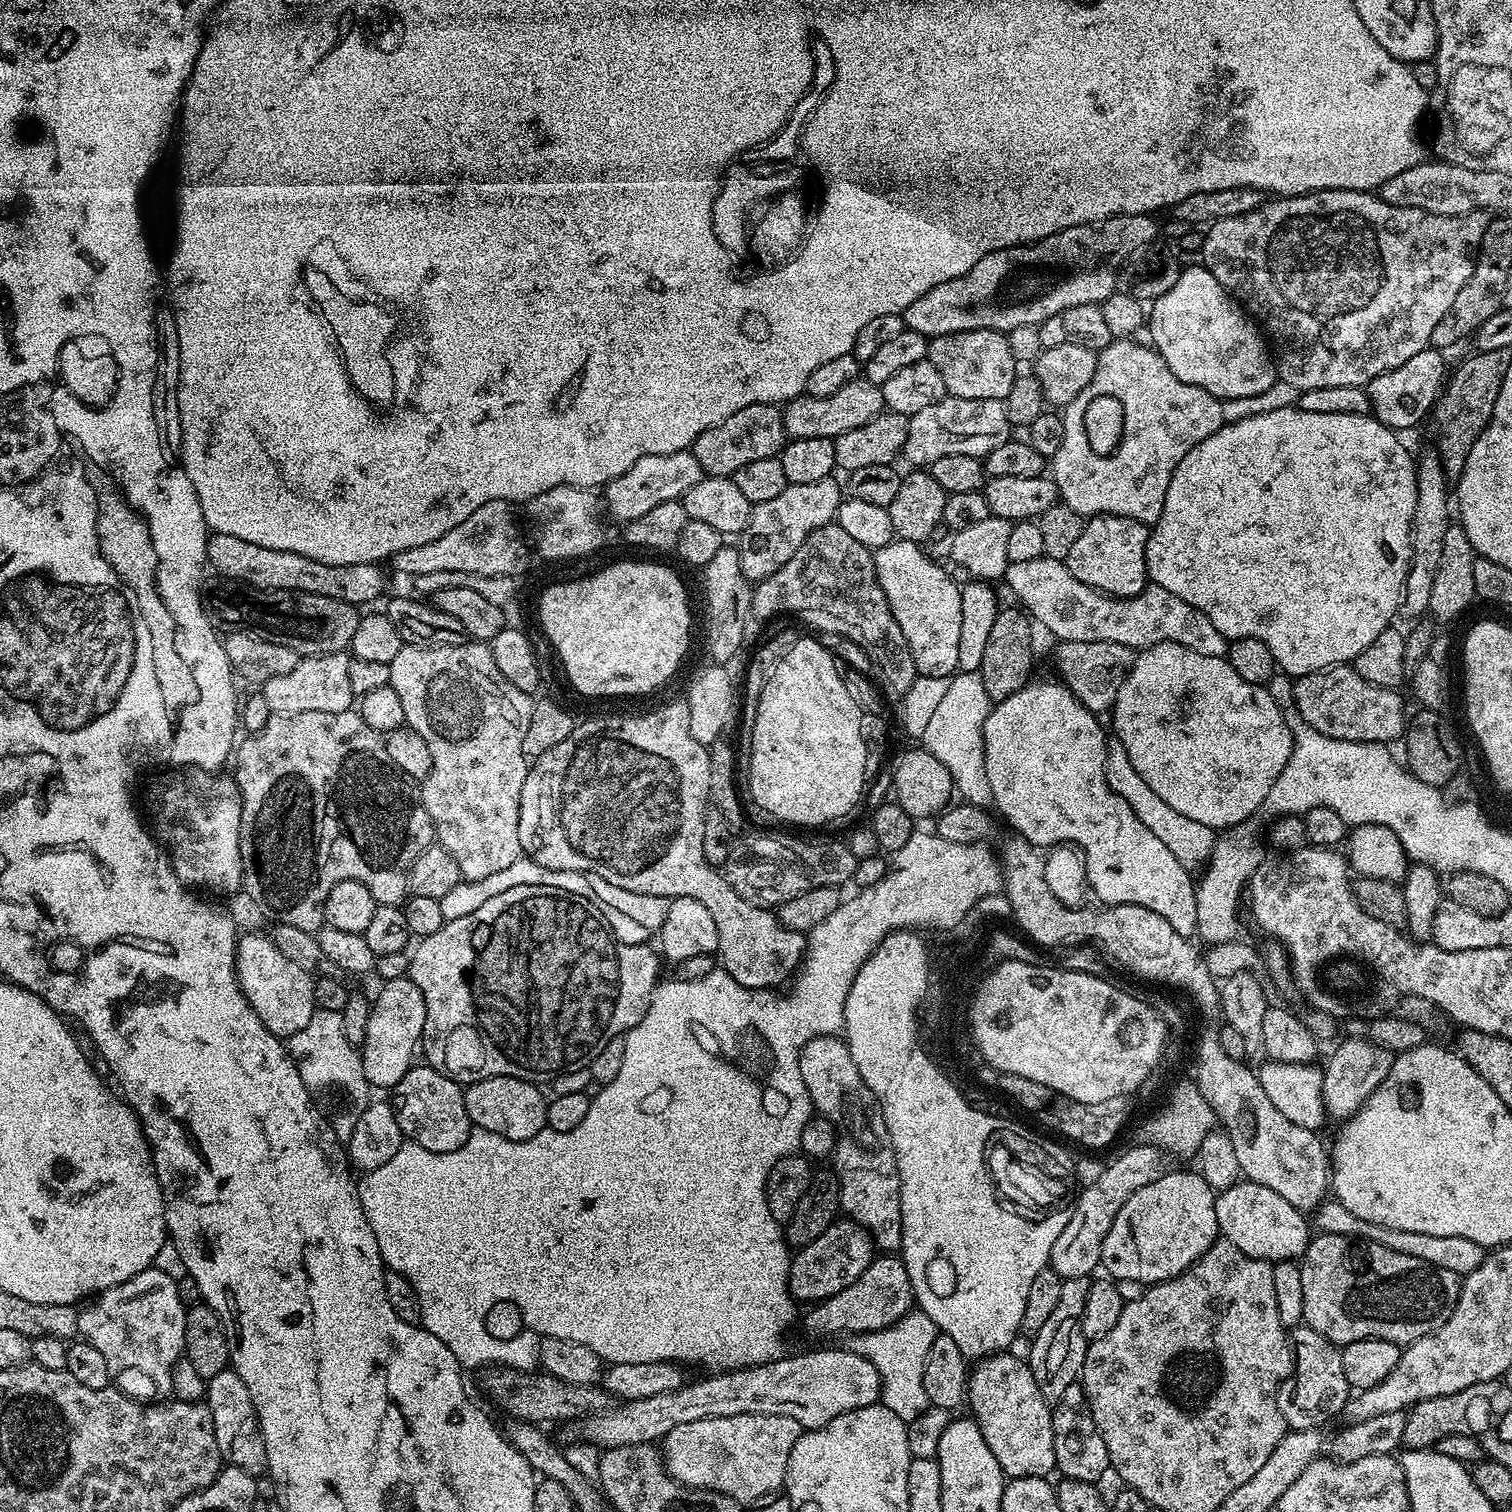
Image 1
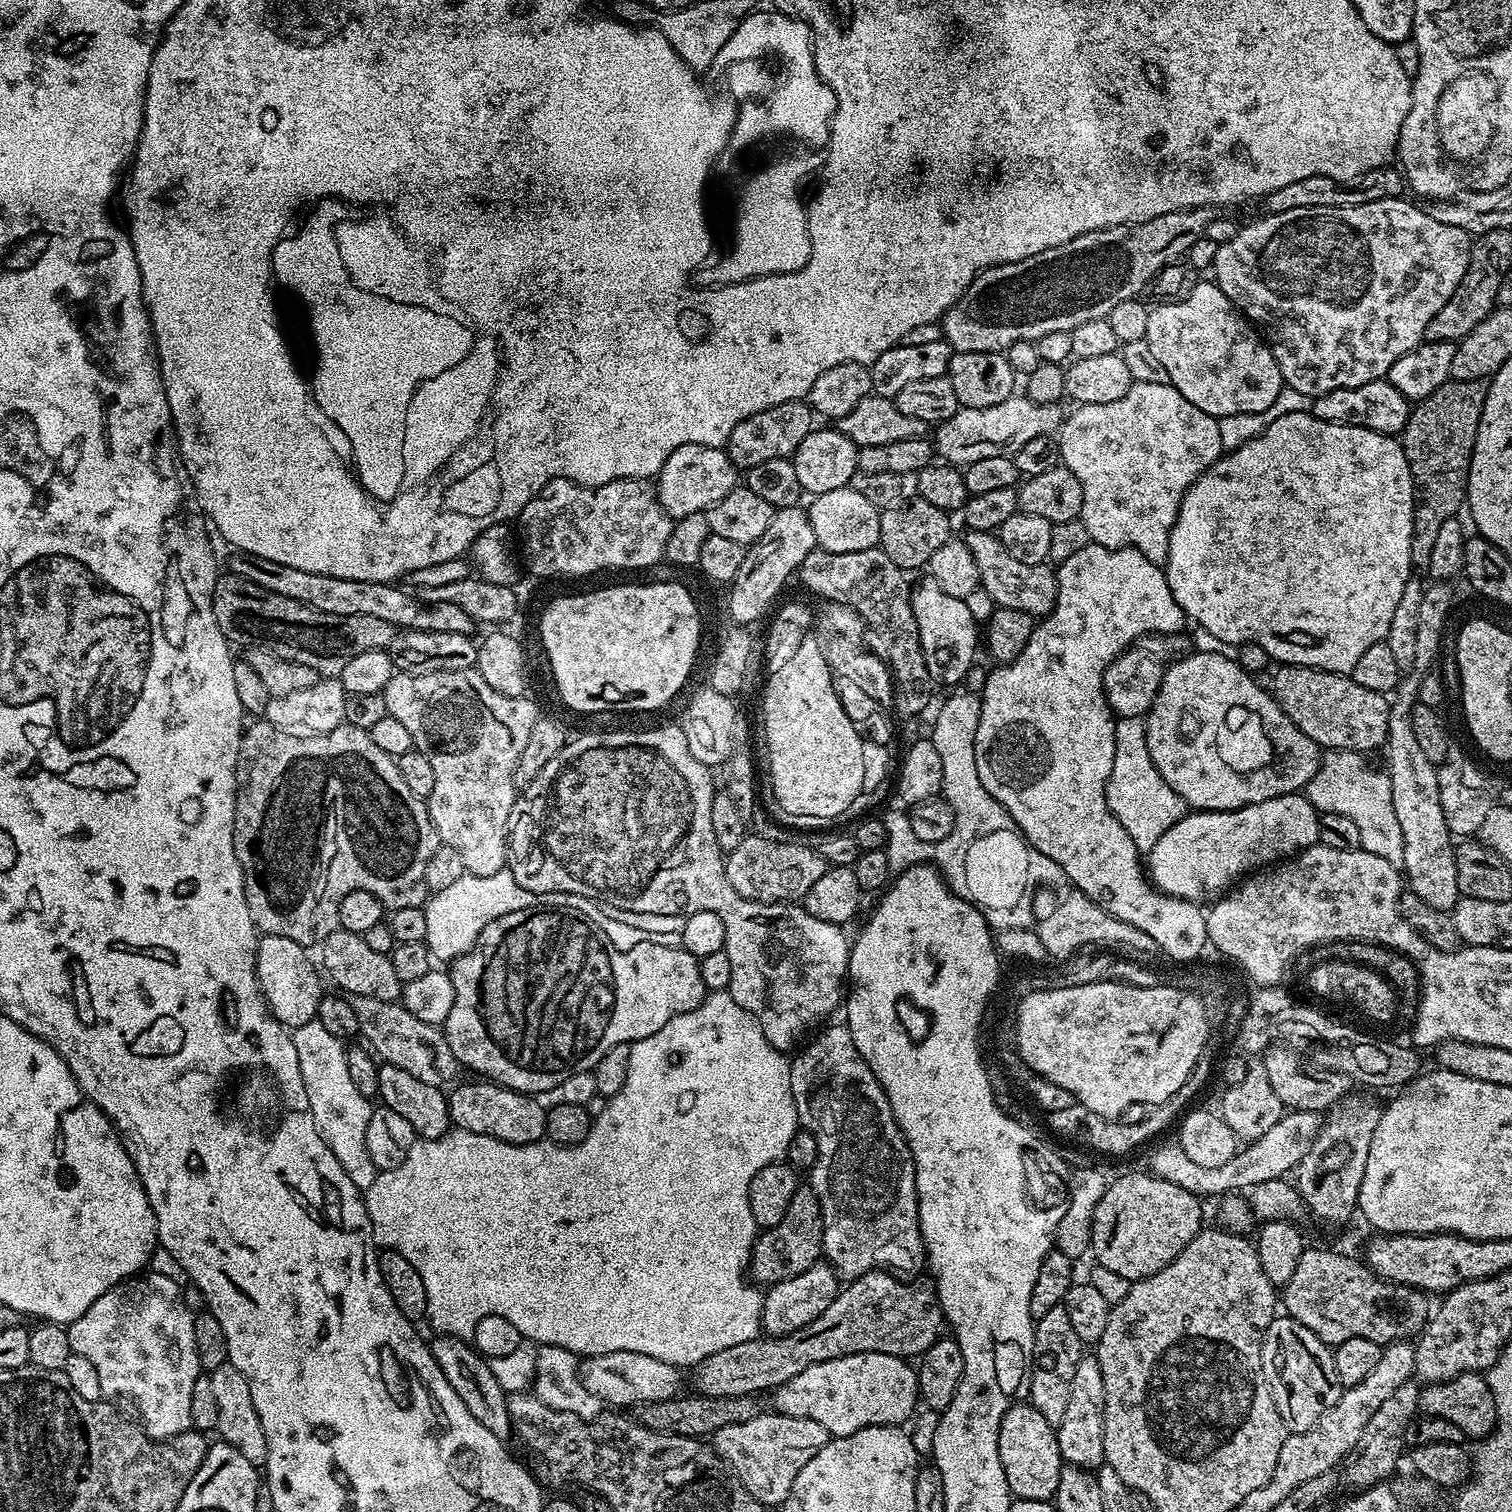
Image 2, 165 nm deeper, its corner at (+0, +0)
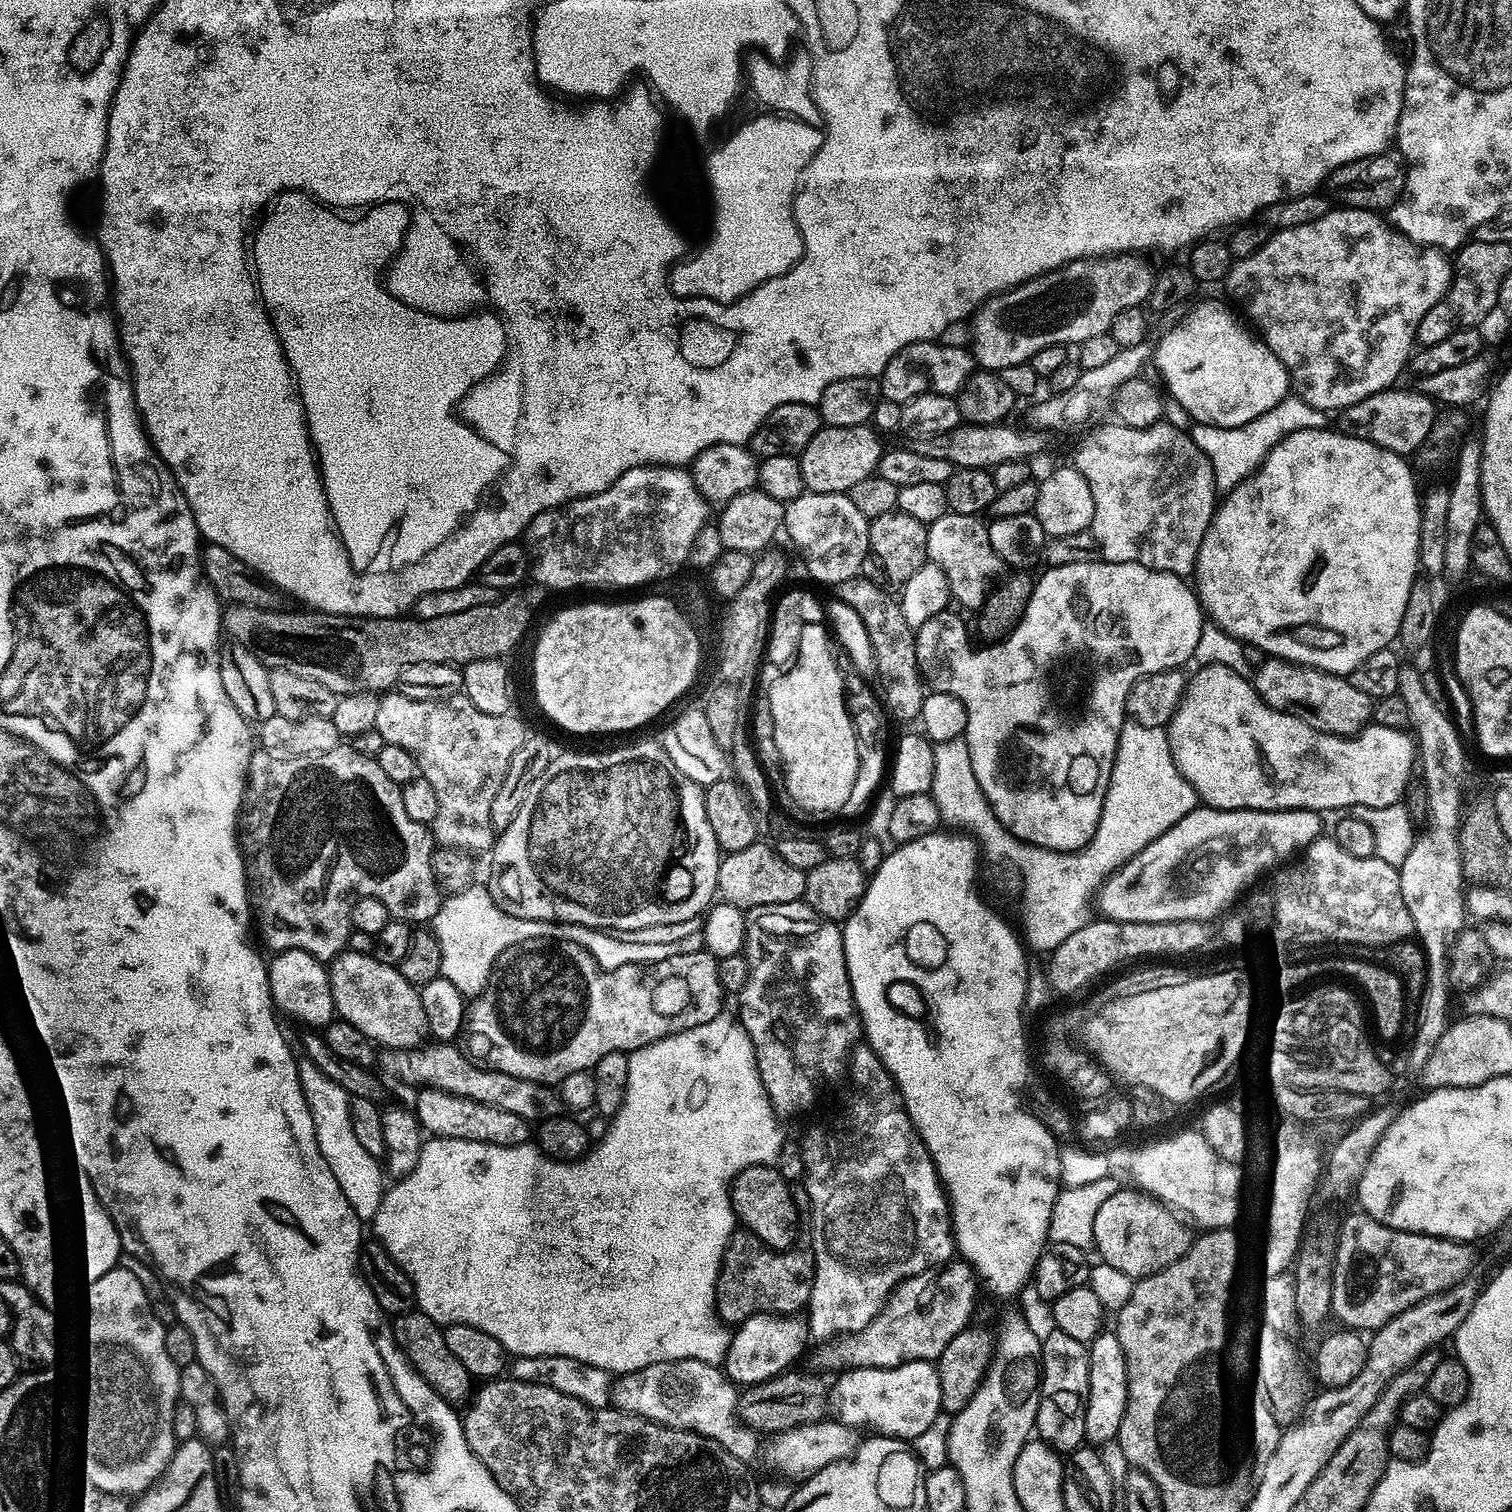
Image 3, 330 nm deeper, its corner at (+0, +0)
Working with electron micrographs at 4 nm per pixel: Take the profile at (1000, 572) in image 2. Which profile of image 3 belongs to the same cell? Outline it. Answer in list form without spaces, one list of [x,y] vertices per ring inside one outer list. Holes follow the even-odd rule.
[[[949,510],[942,518],[938,518],[938,522],[928,525],[929,561],[938,565],[945,572],[949,580],[951,599],[956,604],[958,602],[962,607],[972,608],[972,610],[979,610],[988,601],[990,589],[1001,579],[1002,562],[998,558],[998,554],[994,554],[994,546],[990,546],[988,524],[982,521],[980,516],[967,516]]]

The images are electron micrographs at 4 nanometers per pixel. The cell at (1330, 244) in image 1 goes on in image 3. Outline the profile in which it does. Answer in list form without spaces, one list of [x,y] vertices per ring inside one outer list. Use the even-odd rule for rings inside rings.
[[[1336,206],[1325,212],[1322,218],[1314,222],[1306,222],[1306,226],[1273,231],[1267,242],[1258,250],[1254,250],[1254,254],[1250,254],[1250,258],[1242,258],[1233,263],[1226,277],[1226,285],[1228,284],[1229,290],[1232,291],[1233,298],[1242,307],[1248,308],[1249,314],[1252,315],[1251,323],[1258,329],[1259,335],[1271,352],[1282,362],[1282,366],[1288,372],[1295,395],[1310,406],[1314,406],[1319,412],[1331,414],[1332,411],[1335,413],[1337,410],[1354,406],[1354,402],[1362,402],[1362,398],[1370,394],[1378,394],[1382,389],[1393,387],[1399,381],[1396,379],[1399,378],[1400,371],[1409,367],[1410,357],[1414,352],[1412,343],[1414,345],[1417,343],[1422,318],[1438,301],[1443,300],[1444,295],[1448,293],[1448,287],[1452,284],[1454,264],[1449,257],[1447,260],[1444,256],[1447,255],[1435,246],[1416,244],[1389,223],[1383,215],[1367,212],[1361,208]]]

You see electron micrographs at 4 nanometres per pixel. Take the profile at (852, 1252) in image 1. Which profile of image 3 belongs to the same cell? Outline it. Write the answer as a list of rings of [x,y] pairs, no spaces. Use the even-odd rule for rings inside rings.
[[[761,1312],[745,1320],[732,1332],[728,1353],[724,1355],[723,1371],[737,1386],[760,1384],[763,1380],[773,1380],[786,1372],[809,1347],[810,1333],[808,1321],[800,1314],[773,1314]]]

